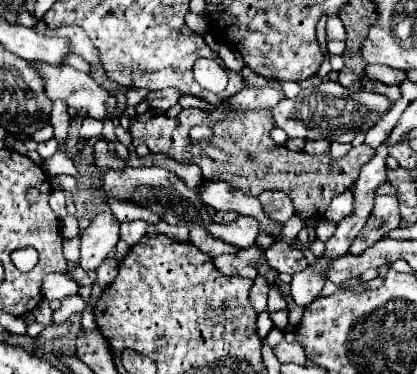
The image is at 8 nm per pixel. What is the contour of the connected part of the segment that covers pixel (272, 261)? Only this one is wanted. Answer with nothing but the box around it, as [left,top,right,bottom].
[265,241,307,275]

